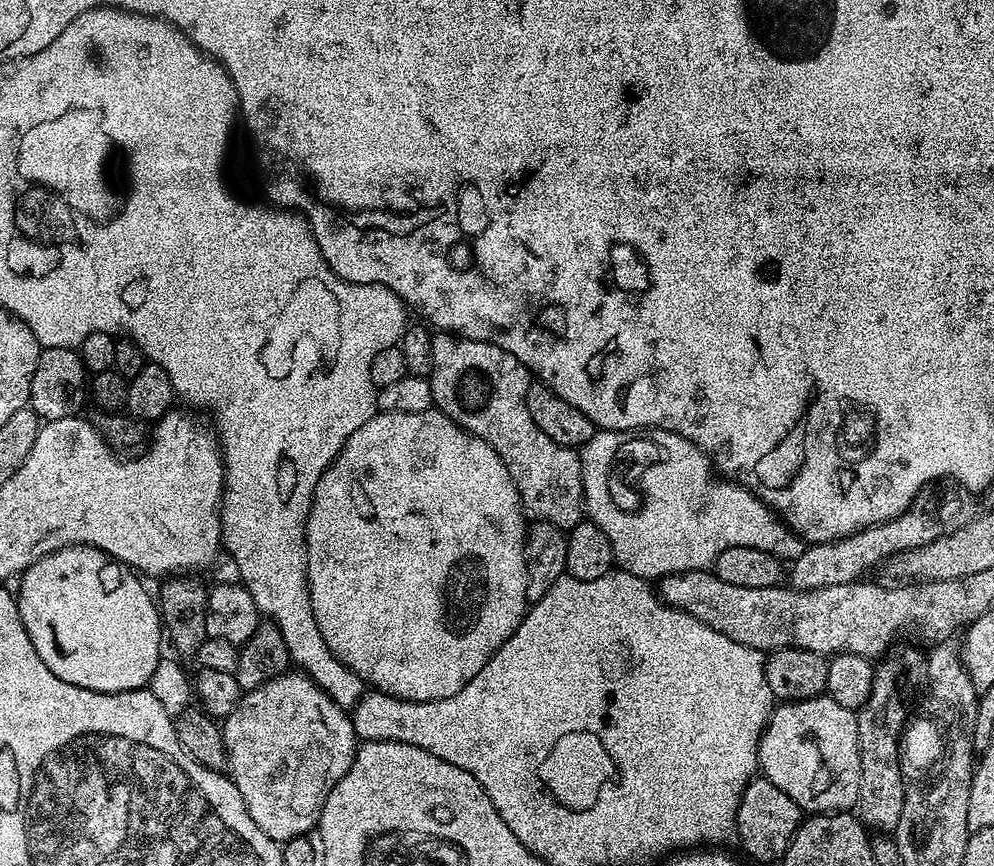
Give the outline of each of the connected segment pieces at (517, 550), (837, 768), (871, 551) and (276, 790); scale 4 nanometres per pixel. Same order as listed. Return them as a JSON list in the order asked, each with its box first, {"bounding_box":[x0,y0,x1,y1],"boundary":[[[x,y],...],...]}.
[{"bounding_box":[306,410,530,702],"boundary":[[[429,410],[422,413],[377,411],[370,418],[370,422],[366,422],[366,426],[361,426],[358,430],[354,430],[354,434],[350,434],[350,438],[346,438],[342,450],[334,458],[332,465],[324,471],[312,495],[312,505],[310,506],[310,514],[306,522],[308,593],[310,594],[310,606],[314,610],[314,622],[318,622],[318,630],[322,634],[322,642],[326,642],[330,654],[334,654],[334,658],[338,658],[338,662],[345,664],[351,672],[358,674],[358,678],[363,680],[369,689],[385,692],[394,698],[402,698],[410,702],[434,702],[435,700],[450,698],[454,694],[458,694],[458,690],[462,690],[462,686],[466,686],[466,682],[470,682],[470,678],[474,678],[474,674],[478,674],[478,670],[482,670],[482,666],[486,666],[486,662],[490,662],[490,658],[502,646],[502,642],[506,642],[506,638],[510,638],[510,634],[514,634],[514,630],[518,630],[518,626],[524,621],[524,613],[530,607],[530,601],[526,598],[528,571],[526,570],[526,558],[524,557],[525,539],[526,517],[524,509],[520,507],[520,495],[510,478],[510,470],[506,470],[502,458],[498,458],[498,454],[494,454],[494,450],[489,444],[482,442],[482,438],[470,434],[464,428],[459,428],[445,412],[439,410]]]},{"bounding_box":[758,695,860,813],"boundary":[[[830,695],[777,703],[760,736],[758,758],[763,779],[774,782],[782,794],[790,794],[805,813],[843,812],[857,807],[860,751],[856,712],[838,706]]]},{"bounding_box":[791,486,974,592],"boundary":[[[932,486],[920,493],[912,505],[903,512],[896,520],[888,520],[884,524],[875,524],[872,528],[863,528],[860,532],[855,532],[842,540],[831,540],[825,544],[813,544],[805,547],[804,553],[796,560],[791,561],[792,580],[791,587],[796,588],[800,592],[809,592],[810,590],[818,590],[828,586],[842,586],[843,584],[855,584],[863,581],[867,572],[872,572],[876,567],[887,565],[891,556],[902,554],[906,550],[914,550],[926,546],[926,542],[934,542],[940,536],[950,534],[954,530],[958,530],[973,515],[974,509],[968,499],[970,499],[967,491],[961,490],[959,487],[940,488],[944,486]]]},{"bounding_box":[222,670,358,842],"boundary":[[[299,670],[284,672],[280,676],[275,676],[270,682],[243,693],[238,706],[234,706],[234,710],[229,716],[223,717],[222,733],[227,756],[226,768],[232,781],[238,786],[238,794],[242,794],[242,802],[246,802],[246,810],[250,810],[250,818],[254,818],[254,822],[258,822],[258,830],[262,830],[262,834],[266,834],[277,842],[293,840],[299,836],[308,836],[311,833],[311,828],[313,831],[319,825],[322,806],[326,806],[326,798],[330,794],[330,790],[334,790],[336,783],[344,777],[346,770],[350,770],[350,766],[356,761],[358,741],[356,731],[352,725],[351,715],[345,709],[336,705],[310,677]]]}]

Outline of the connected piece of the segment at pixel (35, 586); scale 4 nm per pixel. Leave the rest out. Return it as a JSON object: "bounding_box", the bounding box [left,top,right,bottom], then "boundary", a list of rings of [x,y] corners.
{"bounding_box":[16,544,162,692],"boundary":[[[85,544],[68,546],[46,554],[19,577],[16,605],[38,658],[62,682],[95,692],[130,692],[147,688],[154,666],[162,658],[162,621],[157,601],[144,589],[145,581],[127,564],[110,559],[105,552]]]}

